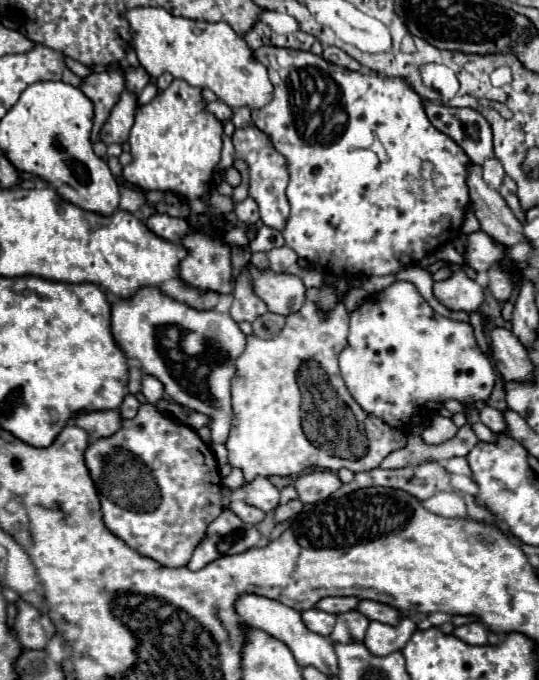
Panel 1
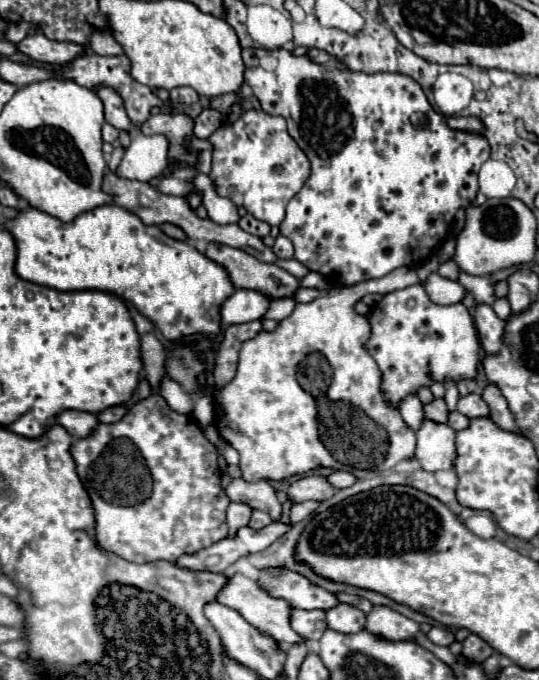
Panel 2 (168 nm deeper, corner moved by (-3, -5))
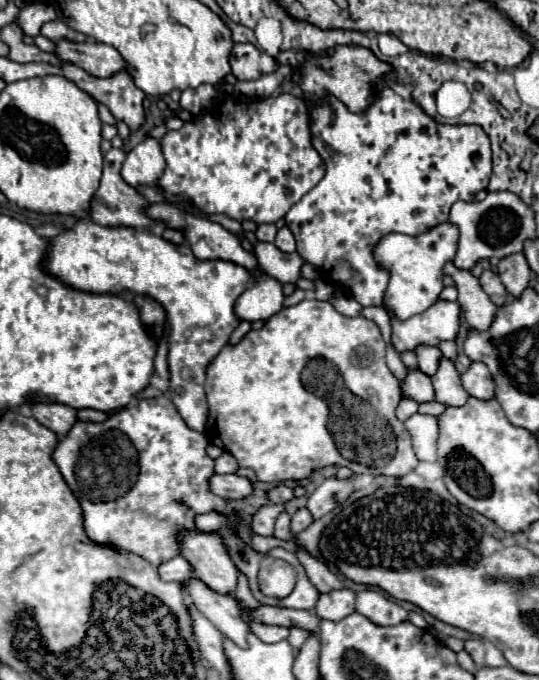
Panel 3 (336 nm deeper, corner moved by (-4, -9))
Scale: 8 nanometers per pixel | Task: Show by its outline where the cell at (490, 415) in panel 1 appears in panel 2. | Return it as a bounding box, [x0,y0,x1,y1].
[457,393,489,419]

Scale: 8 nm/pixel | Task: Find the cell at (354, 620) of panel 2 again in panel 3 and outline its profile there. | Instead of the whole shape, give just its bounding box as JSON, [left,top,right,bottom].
[316,589,356,621]

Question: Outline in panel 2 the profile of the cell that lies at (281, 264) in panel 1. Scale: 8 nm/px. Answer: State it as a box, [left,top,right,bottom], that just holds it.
[273,235,293,259]

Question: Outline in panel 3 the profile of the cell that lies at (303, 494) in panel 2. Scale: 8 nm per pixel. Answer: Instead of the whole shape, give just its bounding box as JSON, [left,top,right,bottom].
[268,485,294,503]

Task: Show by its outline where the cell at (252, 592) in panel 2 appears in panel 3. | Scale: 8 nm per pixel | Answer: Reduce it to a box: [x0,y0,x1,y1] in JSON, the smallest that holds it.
[180,531,236,595]

